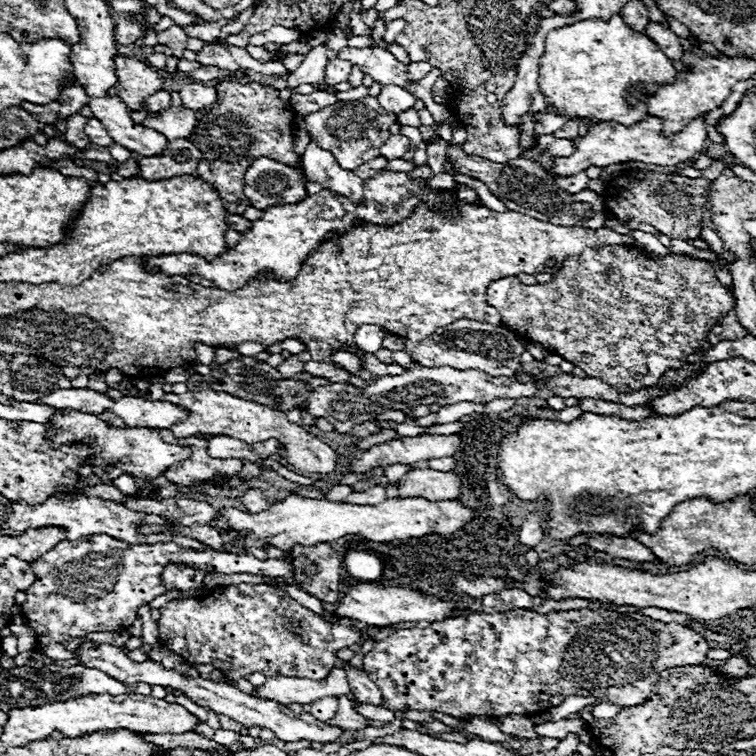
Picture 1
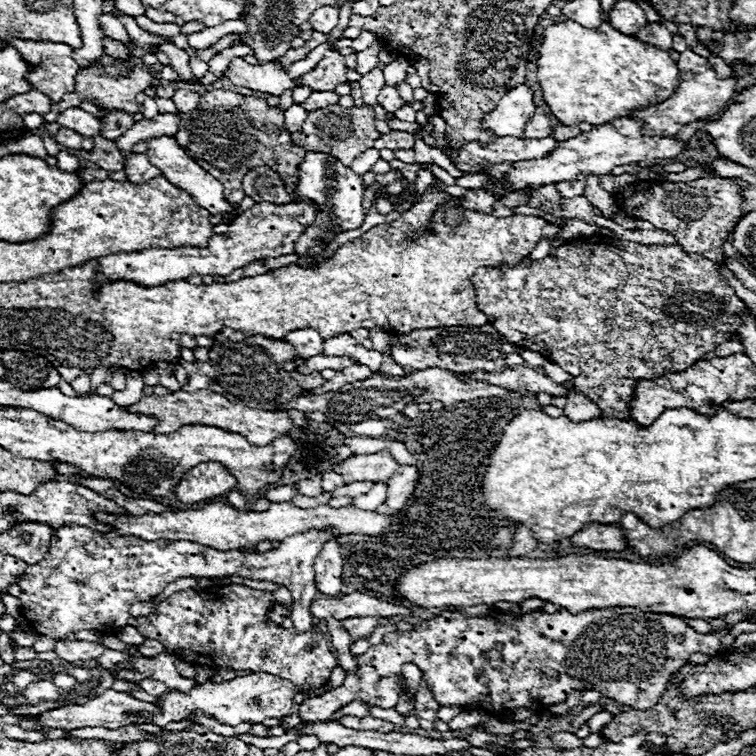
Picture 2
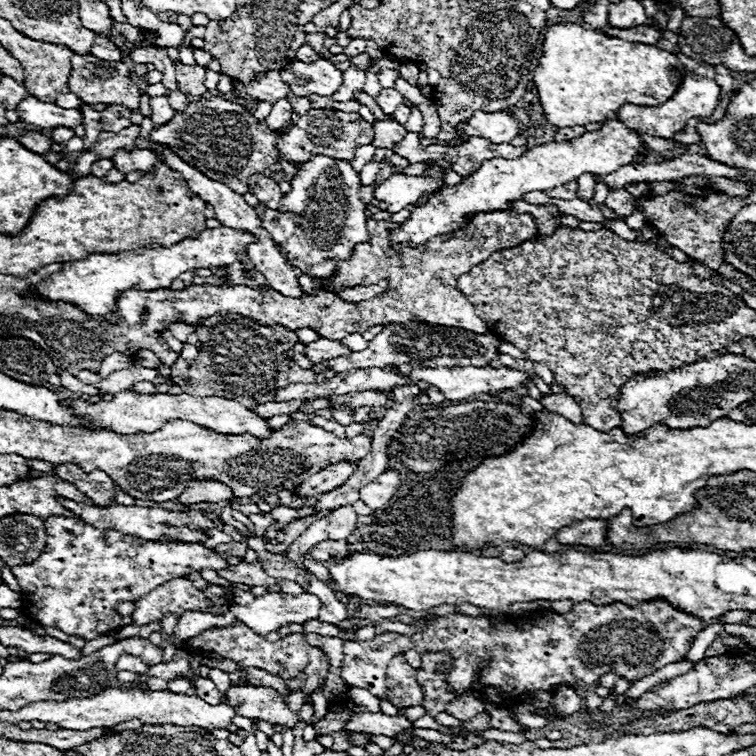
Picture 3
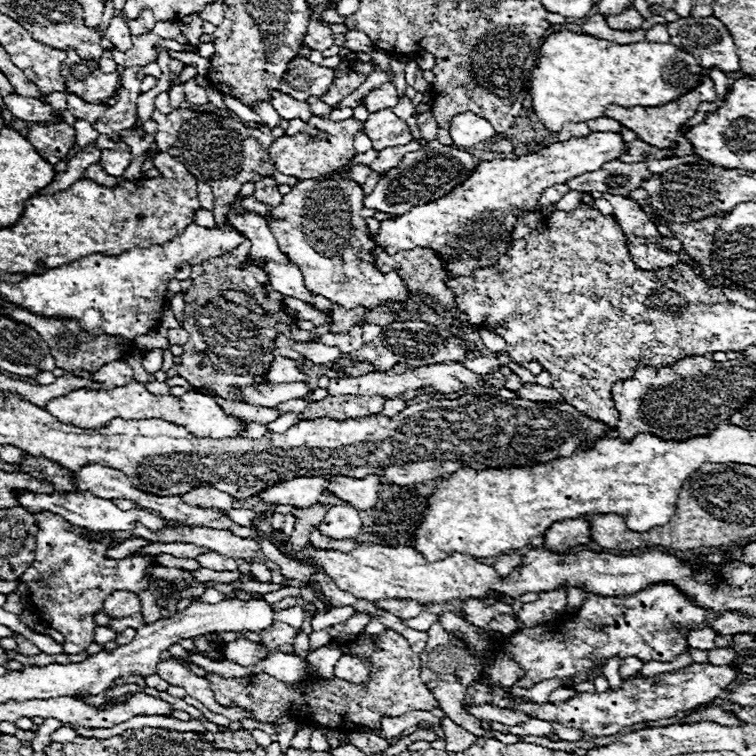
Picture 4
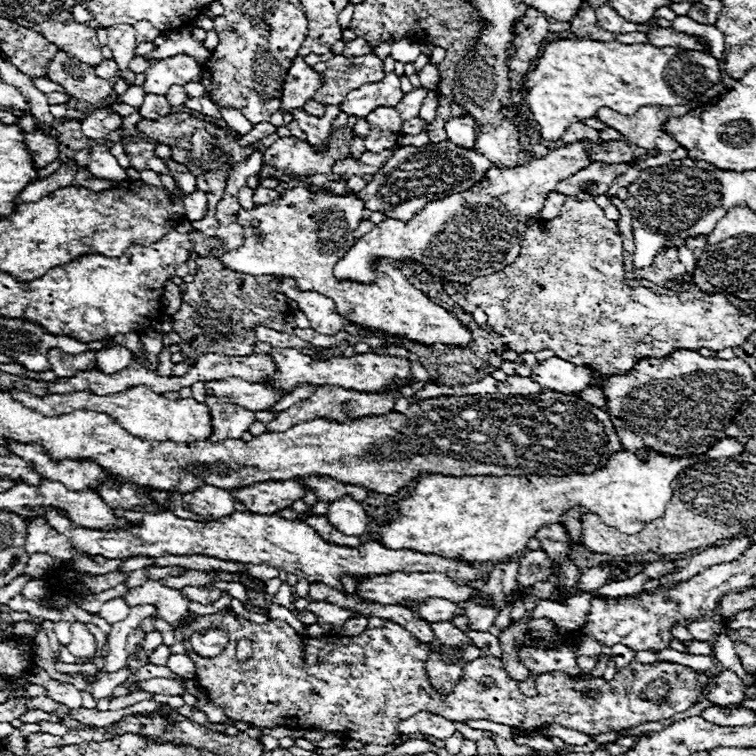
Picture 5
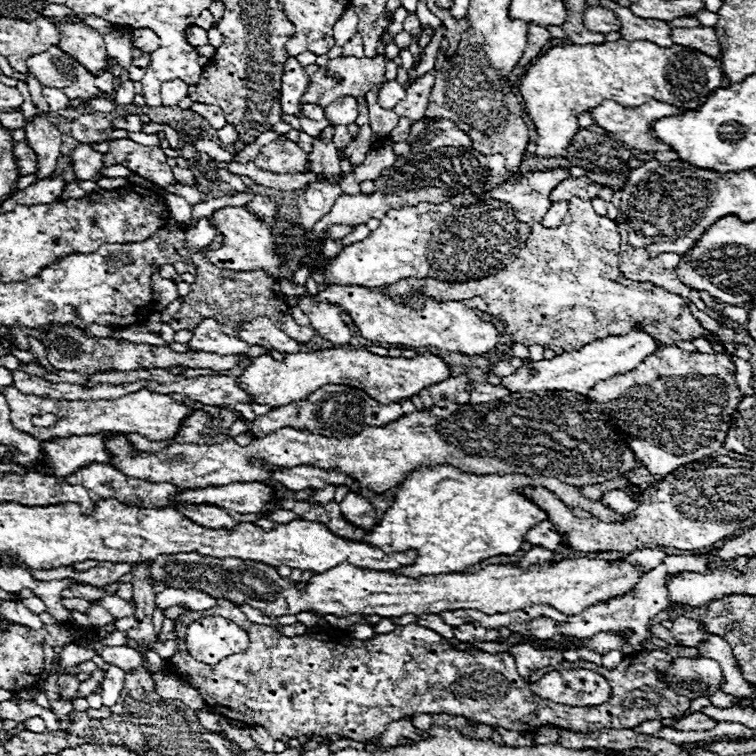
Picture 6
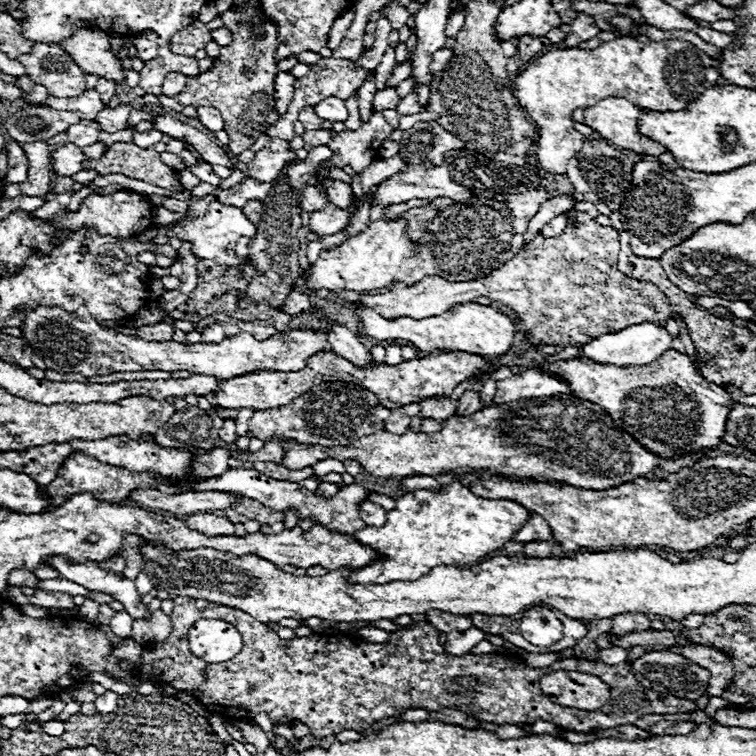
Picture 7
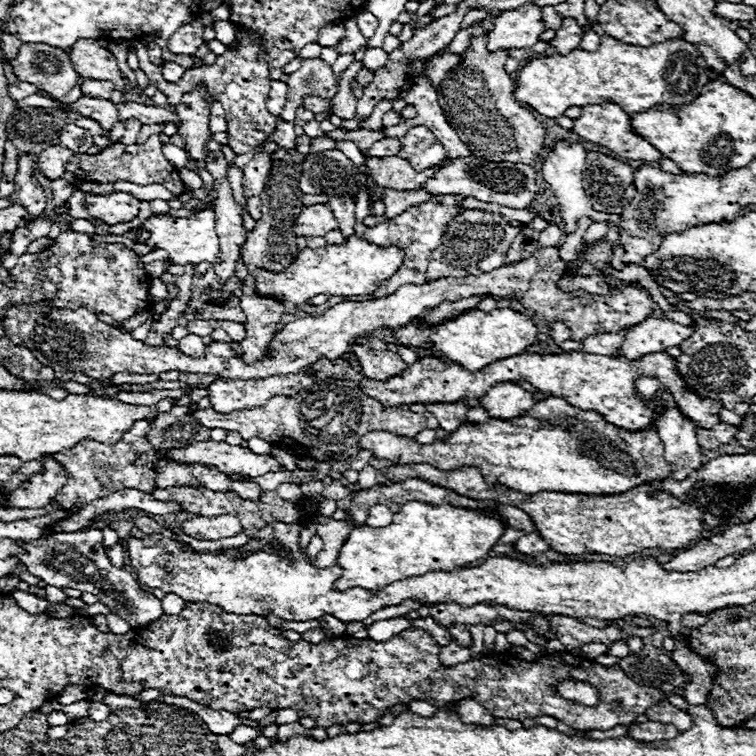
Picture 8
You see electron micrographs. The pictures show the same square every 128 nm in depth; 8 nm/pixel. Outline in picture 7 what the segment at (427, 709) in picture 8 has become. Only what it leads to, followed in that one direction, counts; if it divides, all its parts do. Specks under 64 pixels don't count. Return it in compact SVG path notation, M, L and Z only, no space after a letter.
M412 708L412 710L406 710L406 712L400 716L400 722L422 722L422 720L426 720L426 716L428 716L426 710Z

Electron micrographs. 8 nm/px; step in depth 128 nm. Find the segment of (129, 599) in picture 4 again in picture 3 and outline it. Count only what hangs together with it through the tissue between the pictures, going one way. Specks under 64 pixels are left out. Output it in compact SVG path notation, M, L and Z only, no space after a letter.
M188 578L170 580L170 584L164 584L162 588L156 588L154 592L146 594L142 600L136 600L136 610L132 614L132 620L136 626L144 626L150 622L158 622L166 614L174 614L176 618L184 616L184 612L212 612L222 614L226 612L232 602L222 606L208 606L204 594L192 586Z

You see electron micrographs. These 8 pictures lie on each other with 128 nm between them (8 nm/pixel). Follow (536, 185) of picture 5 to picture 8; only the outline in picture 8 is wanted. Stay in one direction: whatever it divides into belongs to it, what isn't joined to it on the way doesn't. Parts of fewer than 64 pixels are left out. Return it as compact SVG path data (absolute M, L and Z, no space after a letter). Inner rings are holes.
M464 210L452 222L448 222L446 234L442 244L432 252L426 278L466 278L466 276L480 276L500 268L506 260L512 240L518 236L520 226L510 226L508 220L500 214L486 214L484 210ZM352 234L342 244L324 246L316 250L302 250L298 258L280 274L258 270L256 272L256 290L260 294L270 294L288 304L302 304L316 294L328 296L364 296L372 294L384 280L388 280L404 260L404 252L398 246L376 246L364 236Z

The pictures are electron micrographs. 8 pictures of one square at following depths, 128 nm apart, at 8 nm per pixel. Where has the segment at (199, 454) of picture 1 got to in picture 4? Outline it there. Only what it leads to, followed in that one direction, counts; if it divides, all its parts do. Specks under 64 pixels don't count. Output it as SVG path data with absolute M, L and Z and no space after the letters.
M192 488L182 496L182 500L186 500L186 504L198 504L202 508L222 508L222 510L230 510L234 502L234 498L216 488Z

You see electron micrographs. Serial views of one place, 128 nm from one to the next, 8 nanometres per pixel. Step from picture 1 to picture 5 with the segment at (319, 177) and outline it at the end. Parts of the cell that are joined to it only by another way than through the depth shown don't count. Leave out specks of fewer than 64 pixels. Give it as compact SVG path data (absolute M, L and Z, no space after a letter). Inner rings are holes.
M296 186L292 190L286 190L272 204L262 204L254 210L240 208L236 220L246 230L246 240L238 250L230 250L220 256L220 260L226 268L242 274L292 276L302 290L324 294L334 302L338 314L366 328L378 328L388 334L406 336L408 340L424 346L468 344L472 340L472 334L460 324L460 320L452 312L430 302L426 294L416 290L402 274L402 270L392 266L388 259L381 258L373 263L372 268L376 271L374 284L338 280L334 276L334 264L356 242L352 232L362 222L362 210L364 202L356 196L356 192L334 196L324 188L310 190ZM254 232L262 232L264 240L256 242Z

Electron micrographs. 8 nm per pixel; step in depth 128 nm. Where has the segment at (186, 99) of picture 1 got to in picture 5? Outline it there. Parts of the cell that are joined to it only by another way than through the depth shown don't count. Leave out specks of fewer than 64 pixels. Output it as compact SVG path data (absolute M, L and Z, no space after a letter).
M174 86L174 88L170 88L170 92L166 92L166 100L168 100L170 106L180 106L180 104L186 102L186 98L188 96L186 96L182 86Z

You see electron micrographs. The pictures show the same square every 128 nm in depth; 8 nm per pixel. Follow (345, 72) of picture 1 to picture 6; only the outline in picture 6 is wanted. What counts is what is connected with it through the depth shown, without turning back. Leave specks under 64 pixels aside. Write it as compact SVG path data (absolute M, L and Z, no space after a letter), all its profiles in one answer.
M290 56L290 60L286 62L286 72L282 74L280 104L282 104L284 114L298 116L302 112L302 102L300 100L302 100L302 96L306 92L306 84L310 84L308 74L298 64L298 60Z

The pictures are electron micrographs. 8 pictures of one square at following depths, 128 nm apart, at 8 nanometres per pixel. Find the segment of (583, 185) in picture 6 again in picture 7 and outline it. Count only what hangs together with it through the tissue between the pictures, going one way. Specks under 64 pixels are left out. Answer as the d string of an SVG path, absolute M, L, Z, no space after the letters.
M562 194L562 196L554 196L554 198L546 200L546 202L542 204L542 208L538 210L538 216L534 216L534 220L530 222L530 228L528 228L528 232L526 232L526 244L542 230L542 226L544 226L548 220L552 220L556 214L566 212L566 210L572 208L574 204L576 204L576 198L570 196L570 194Z

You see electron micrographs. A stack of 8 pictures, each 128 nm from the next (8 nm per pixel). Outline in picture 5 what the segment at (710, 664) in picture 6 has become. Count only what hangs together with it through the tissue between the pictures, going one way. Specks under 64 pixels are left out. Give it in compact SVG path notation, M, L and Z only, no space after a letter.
M724 670L714 676L714 688L706 698L716 706L740 706L746 700L746 684L732 670Z

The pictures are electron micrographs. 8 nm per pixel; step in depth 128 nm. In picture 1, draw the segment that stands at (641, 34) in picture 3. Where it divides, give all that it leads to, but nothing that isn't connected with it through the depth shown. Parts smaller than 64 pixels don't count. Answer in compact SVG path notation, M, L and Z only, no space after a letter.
M650 22L650 24L644 28L644 32L646 32L646 36L650 36L650 38L662 48L662 52L666 52L666 56L670 56L672 60L682 60L684 48L682 48L682 44L680 44L680 38L678 38L672 30L668 30L668 28L662 26L662 24Z

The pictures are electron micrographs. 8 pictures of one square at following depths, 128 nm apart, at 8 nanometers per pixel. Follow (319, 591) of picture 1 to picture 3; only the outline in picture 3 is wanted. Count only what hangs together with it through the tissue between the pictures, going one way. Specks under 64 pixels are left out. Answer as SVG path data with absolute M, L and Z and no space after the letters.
M326 540L326 542L322 542L320 546L314 546L314 550L312 550L312 558L314 558L316 562L320 562L320 564L328 562L332 556L344 558L344 556L348 556L348 554L350 554L350 552L348 552L348 548L346 548L346 540Z

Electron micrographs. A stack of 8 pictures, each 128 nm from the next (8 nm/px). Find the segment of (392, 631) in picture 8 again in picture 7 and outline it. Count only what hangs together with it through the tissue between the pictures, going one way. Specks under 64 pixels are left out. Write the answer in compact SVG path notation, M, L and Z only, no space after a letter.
M360 628L358 634L364 642L372 642L372 644L382 644L388 640L388 632L380 628Z

